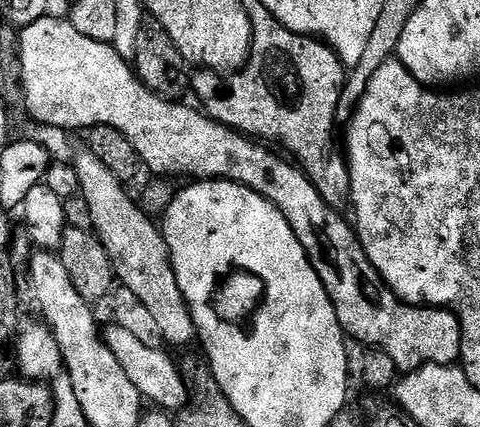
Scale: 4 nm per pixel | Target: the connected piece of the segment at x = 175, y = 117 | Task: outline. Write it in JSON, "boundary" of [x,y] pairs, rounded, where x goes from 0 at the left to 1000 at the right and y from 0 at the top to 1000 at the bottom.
{"boundary":[[[90,40],[69,56],[46,63],[38,80],[40,192],[48,199],[48,248],[69,283],[83,286],[90,295],[108,295],[115,304],[173,309],[194,295],[244,300],[244,309],[252,309],[252,319],[260,319],[260,328],[277,337],[292,382],[323,405],[317,410],[392,407],[392,419],[398,422],[463,422],[517,436],[527,450],[552,459],[552,468],[567,473],[590,499],[594,515],[602,515],[602,534],[610,534],[619,562],[627,562],[627,581],[635,581],[725,794],[760,810],[788,810],[840,871],[854,871],[894,852],[935,857],[958,845],[965,827],[965,782],[956,742],[935,721],[856,717],[850,707],[833,703],[798,663],[796,646],[781,635],[777,618],[769,618],[733,522],[725,513],[721,520],[708,494],[677,478],[660,440],[652,440],[652,431],[621,386],[608,384],[596,368],[579,370],[565,354],[571,349],[542,337],[533,326],[446,286],[421,255],[404,246],[379,248],[383,244],[379,237],[323,220],[308,201],[298,199],[275,152],[250,133],[233,101],[185,94],[185,84],[169,84],[169,75],[160,75],[160,66],[152,66],[152,56],[138,40]]]}

